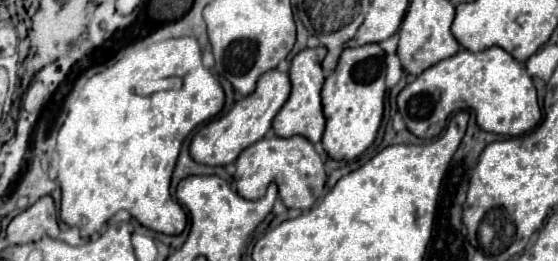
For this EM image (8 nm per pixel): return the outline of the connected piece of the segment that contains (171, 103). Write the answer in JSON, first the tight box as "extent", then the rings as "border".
{"extent":[58,38,224,238],"border":[[[172,38],[132,52],[114,66],[92,76],[70,106],[68,118],[58,132],[58,184],[62,188],[60,218],[80,228],[84,238],[100,228],[120,210],[130,212],[142,226],[162,234],[182,234],[186,212],[172,202],[170,184],[174,164],[184,138],[202,122],[212,120],[224,108],[220,82],[204,68],[196,38]]]}

